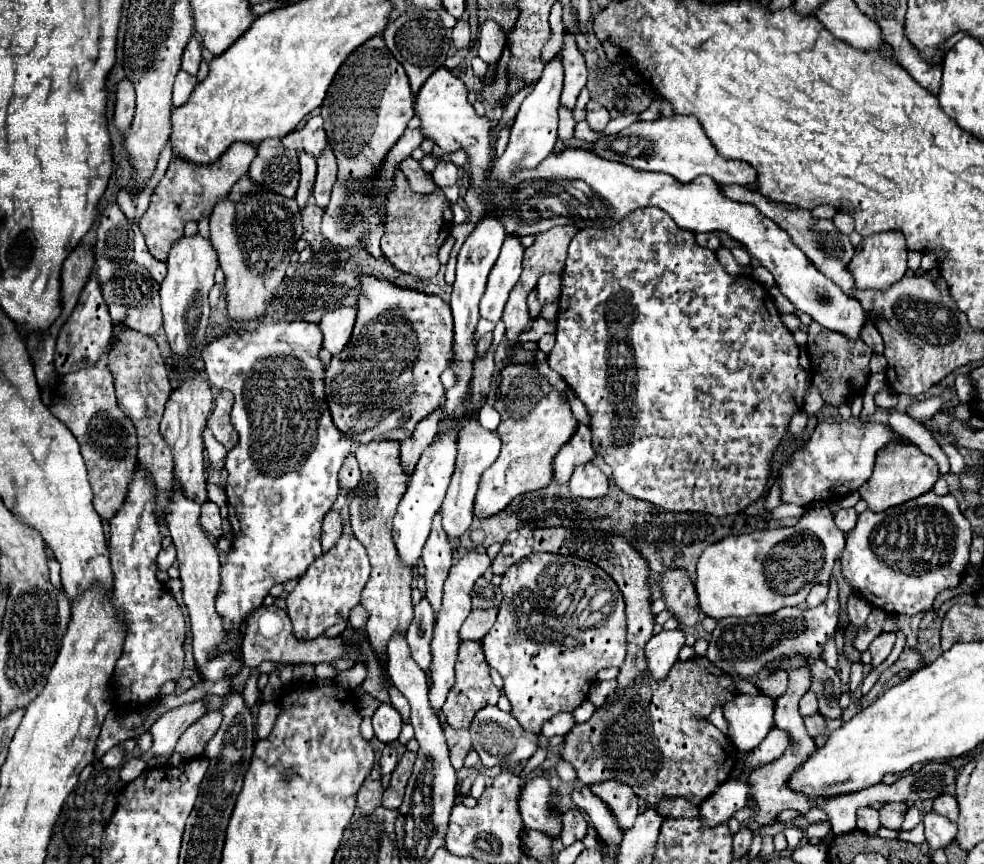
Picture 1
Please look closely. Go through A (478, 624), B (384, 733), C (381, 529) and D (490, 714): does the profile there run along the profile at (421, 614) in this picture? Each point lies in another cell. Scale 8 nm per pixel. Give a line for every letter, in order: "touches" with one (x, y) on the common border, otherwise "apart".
A: apart
B: apart
C: touches (411, 620)
D: apart

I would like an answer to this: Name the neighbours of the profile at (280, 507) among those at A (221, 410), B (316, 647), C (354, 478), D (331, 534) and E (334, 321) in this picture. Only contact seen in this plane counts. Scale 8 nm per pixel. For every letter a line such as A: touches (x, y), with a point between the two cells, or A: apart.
A: touches (230, 417)
B: touches (248, 615)
C: touches (339, 471)
D: touches (320, 530)
E: touches (321, 335)

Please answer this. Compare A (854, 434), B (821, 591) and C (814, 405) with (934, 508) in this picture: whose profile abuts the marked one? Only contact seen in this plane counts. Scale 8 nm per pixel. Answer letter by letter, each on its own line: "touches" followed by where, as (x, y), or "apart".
A: apart
B: apart
C: apart

